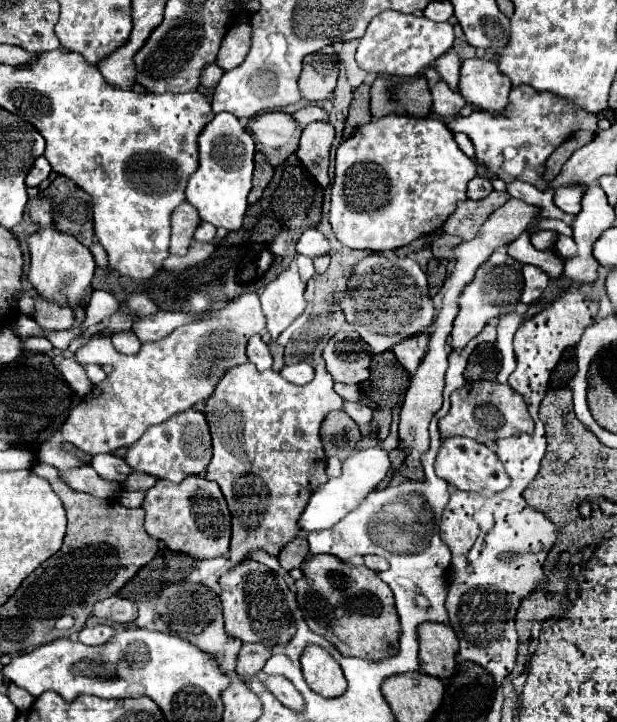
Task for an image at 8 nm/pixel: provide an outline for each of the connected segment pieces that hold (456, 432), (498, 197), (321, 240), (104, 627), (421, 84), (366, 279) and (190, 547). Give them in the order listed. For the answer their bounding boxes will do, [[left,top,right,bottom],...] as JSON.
[[438,380,534,442],[444,192,510,240],[296,228,330,258],[78,624,114,646],[370,78,432,118],[340,252,434,354],[142,474,230,560]]

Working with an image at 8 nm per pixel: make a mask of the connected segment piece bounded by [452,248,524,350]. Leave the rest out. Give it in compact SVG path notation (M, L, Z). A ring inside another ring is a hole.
M506 248L496 250L496 254L492 254L492 258L480 266L480 270L476 272L476 278L466 286L464 294L460 296L460 312L454 320L454 330L452 330L452 348L460 350L468 344L468 340L472 340L482 328L484 324L490 320L492 314L492 306L502 306L502 304L512 304L516 306L520 302L524 290L524 280L522 280L522 266L520 262L516 262L514 258L508 256Z

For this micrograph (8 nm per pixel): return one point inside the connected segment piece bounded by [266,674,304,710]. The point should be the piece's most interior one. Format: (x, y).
(281, 687)

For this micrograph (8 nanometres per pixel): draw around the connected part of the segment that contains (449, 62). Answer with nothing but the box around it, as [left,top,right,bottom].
[434,50,460,90]

